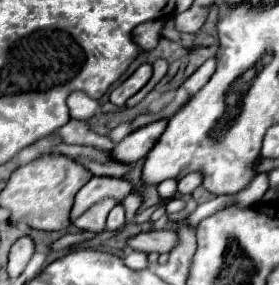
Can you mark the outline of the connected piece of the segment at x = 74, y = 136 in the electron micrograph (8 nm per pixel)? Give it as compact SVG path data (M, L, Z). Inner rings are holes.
M70 120L66 126L62 126L62 130L58 130L62 142L66 144L82 144L82 146L94 146L94 148L104 148L104 150L112 150L114 142L110 144L108 136L100 136L92 130L88 130L86 122L80 120Z

